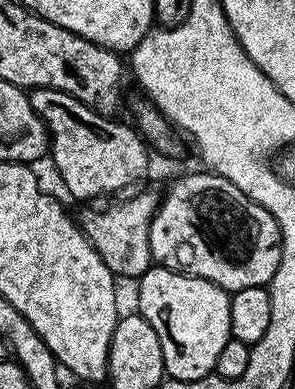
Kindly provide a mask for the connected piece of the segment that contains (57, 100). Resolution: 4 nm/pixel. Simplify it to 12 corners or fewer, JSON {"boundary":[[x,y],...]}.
{"boundary":[[33,89],[49,157],[79,201],[130,190],[149,146],[65,91]]}

